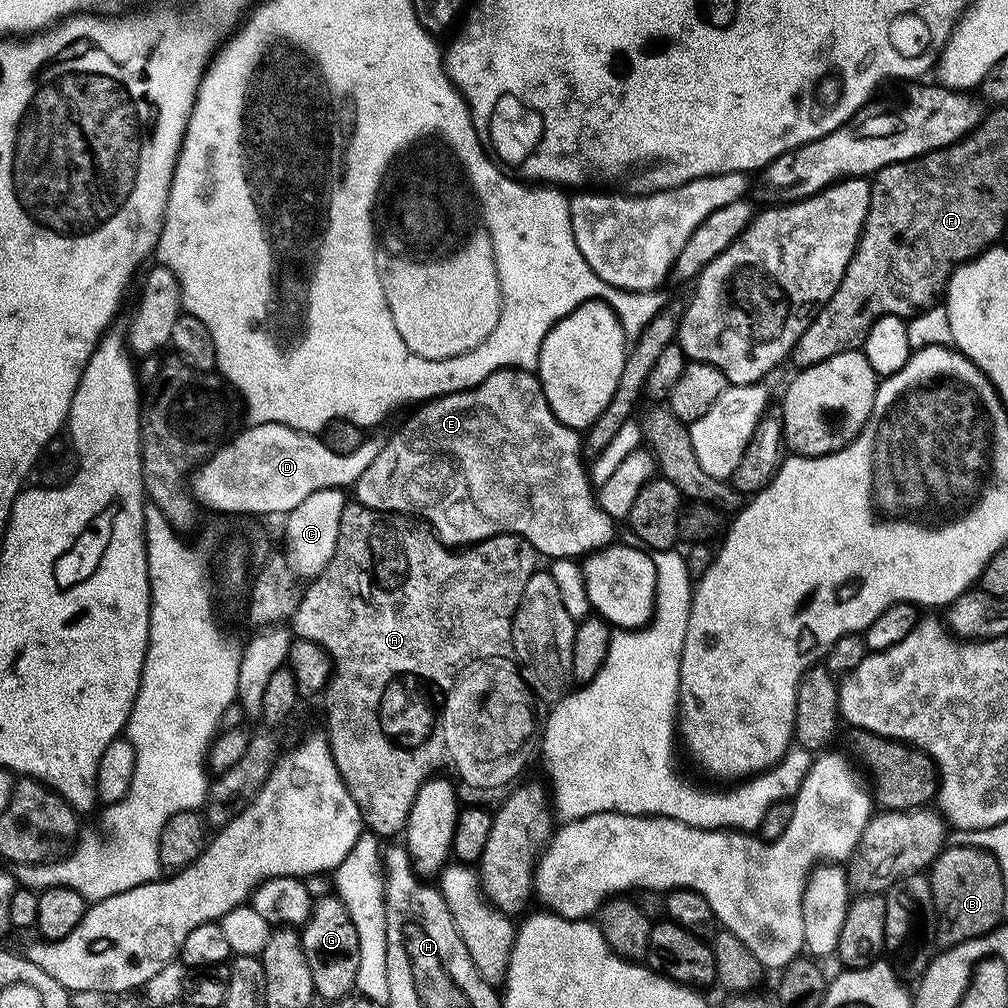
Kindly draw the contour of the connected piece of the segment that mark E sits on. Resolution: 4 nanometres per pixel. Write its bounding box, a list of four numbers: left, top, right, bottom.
[355,368,617,558]

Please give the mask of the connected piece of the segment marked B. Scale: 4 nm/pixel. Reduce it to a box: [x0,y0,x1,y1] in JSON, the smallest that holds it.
[926,847,1006,949]

